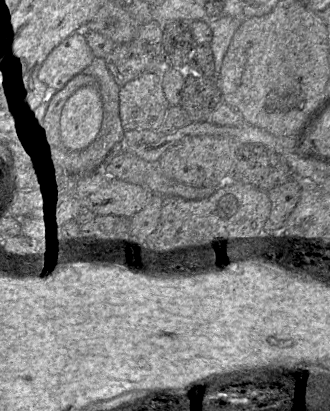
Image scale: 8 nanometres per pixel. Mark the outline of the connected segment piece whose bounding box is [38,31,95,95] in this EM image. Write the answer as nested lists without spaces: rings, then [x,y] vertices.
[[[84,31],[71,34],[60,43],[46,58],[39,73],[38,80],[44,86],[45,95],[54,95],[77,74],[82,73],[95,58],[87,44]]]

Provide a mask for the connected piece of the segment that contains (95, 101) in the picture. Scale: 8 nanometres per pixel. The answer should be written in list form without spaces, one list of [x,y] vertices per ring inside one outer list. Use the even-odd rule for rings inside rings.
[[[86,85],[78,88],[64,103],[58,125],[59,141],[64,145],[65,153],[67,148],[71,150],[82,150],[88,147],[100,132],[103,120],[103,101],[98,88],[95,85]]]

